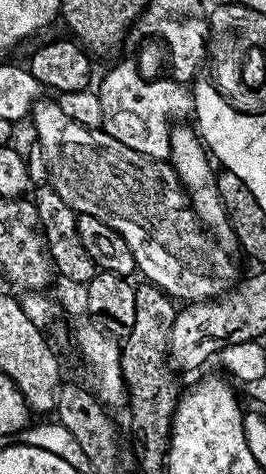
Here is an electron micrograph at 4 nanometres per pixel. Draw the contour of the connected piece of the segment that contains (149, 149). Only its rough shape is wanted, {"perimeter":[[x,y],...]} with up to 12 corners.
{"perimeter":[[129,58],[96,84],[101,131],[169,161],[192,92]]}

